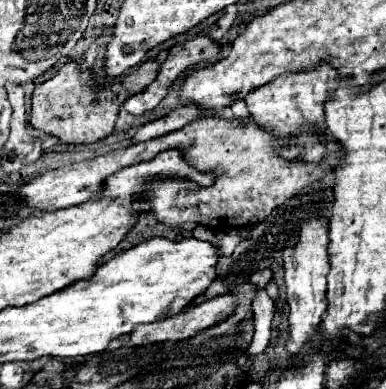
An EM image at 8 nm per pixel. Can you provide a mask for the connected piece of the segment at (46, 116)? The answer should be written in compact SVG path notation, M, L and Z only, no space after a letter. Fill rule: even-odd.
M70 58L52 78L36 84L32 94L32 126L60 138L60 142L66 144L96 142L106 138L114 130L120 104L132 96L132 90L118 90L120 86L116 86L116 92L100 94L100 84L94 84L88 76L90 72L84 68L84 62Z

